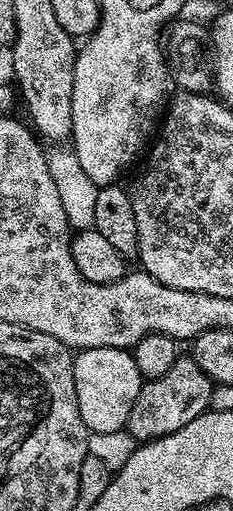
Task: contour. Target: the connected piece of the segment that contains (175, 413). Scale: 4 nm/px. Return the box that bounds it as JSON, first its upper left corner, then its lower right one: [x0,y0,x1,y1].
[127,356,214,440]

